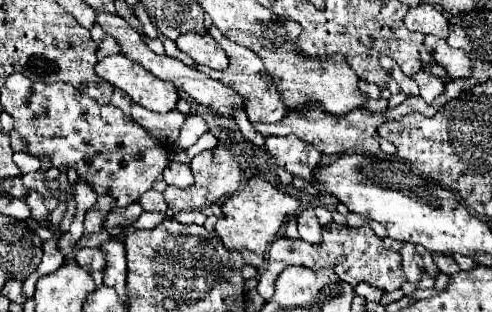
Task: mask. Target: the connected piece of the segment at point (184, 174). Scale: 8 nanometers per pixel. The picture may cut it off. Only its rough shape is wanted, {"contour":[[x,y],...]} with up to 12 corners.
{"contour":[[170,162],[164,182],[186,188],[194,184],[188,164]]}

